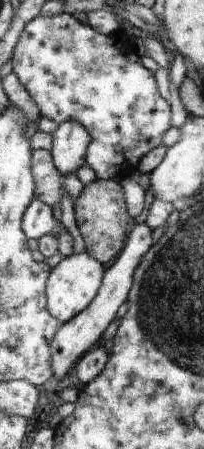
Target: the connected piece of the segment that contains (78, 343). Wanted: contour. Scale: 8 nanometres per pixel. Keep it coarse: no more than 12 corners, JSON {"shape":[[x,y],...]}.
{"shape":[[142,223],[128,233],[102,287],[52,339],[60,379],[90,351],[130,295],[132,271],[154,245]]}

